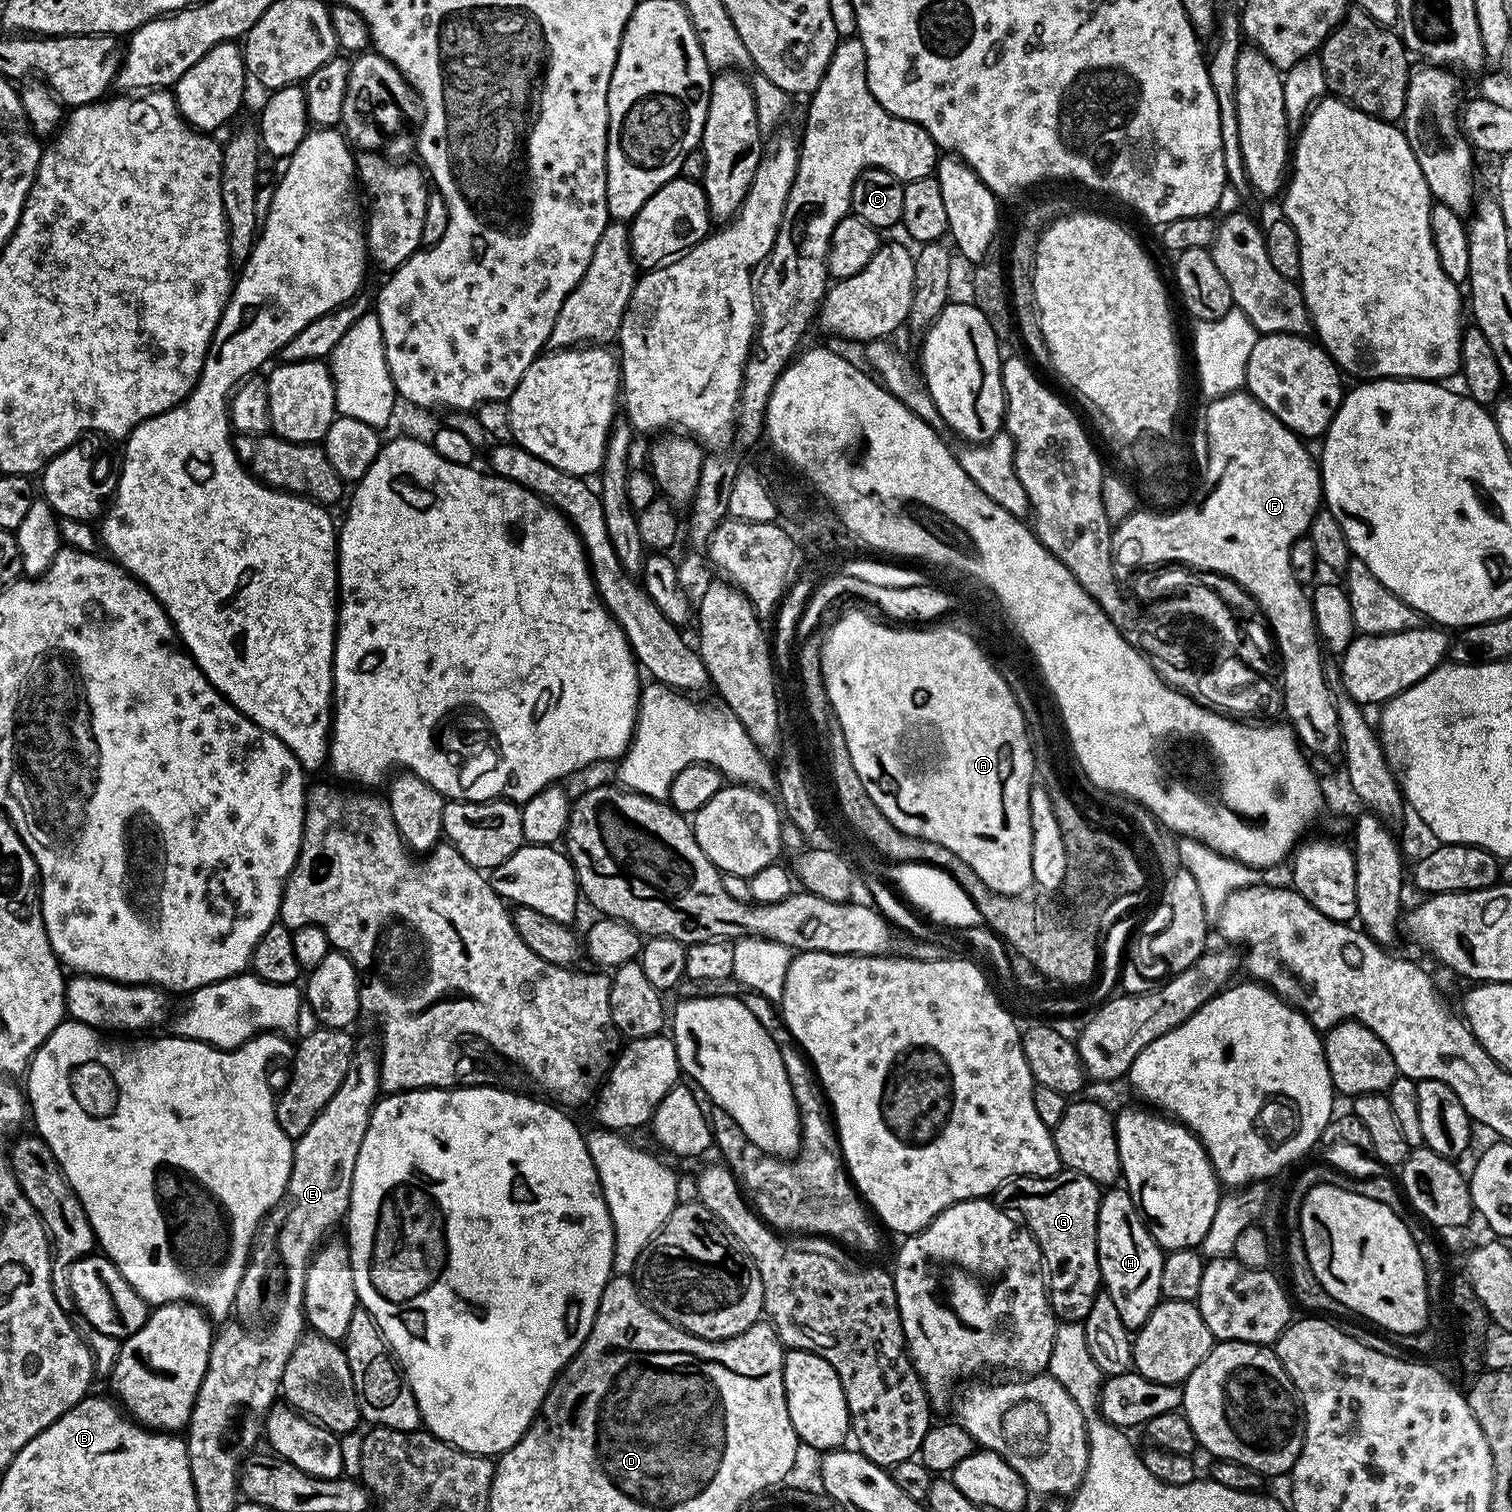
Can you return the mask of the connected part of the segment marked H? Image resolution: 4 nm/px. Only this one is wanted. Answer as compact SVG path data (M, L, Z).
M1112 1186L1101 1195L1098 1210L1098 1266L1103 1291L1118 1309L1118 1318L1129 1330L1143 1326L1162 1299L1162 1262L1165 1253L1144 1225L1127 1187Z

